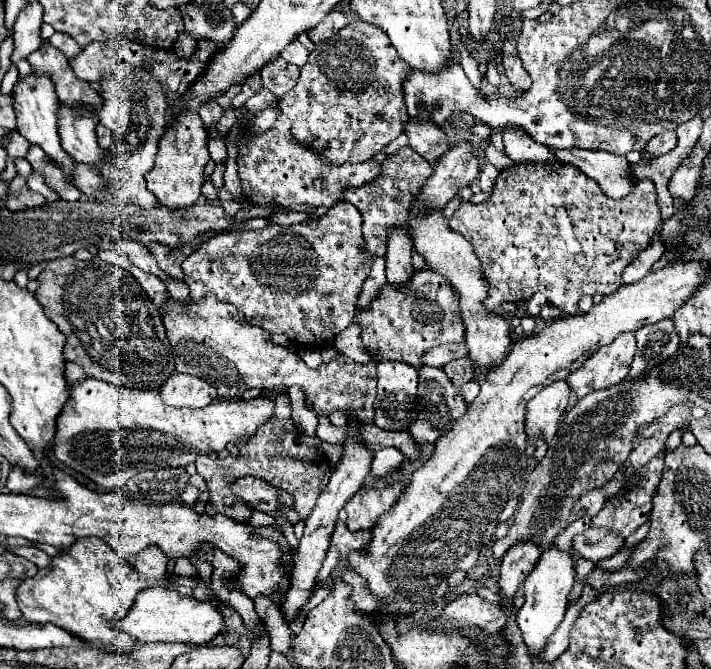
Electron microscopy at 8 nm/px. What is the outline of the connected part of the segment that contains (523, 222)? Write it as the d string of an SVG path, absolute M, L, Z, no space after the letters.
M528 162L502 170L486 202L462 202L450 218L450 228L474 246L482 274L488 280L486 310L496 312L502 302L526 302L536 292L542 292L548 302L558 306L564 314L578 314L578 300L584 294L608 296L622 286L622 270L648 246L658 222L660 210L656 206L656 188L652 180L638 180L632 194L624 200L608 200L584 172L570 164Z

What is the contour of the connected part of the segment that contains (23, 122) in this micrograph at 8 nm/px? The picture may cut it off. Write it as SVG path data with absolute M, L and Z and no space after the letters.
M30 72L24 78L18 78L16 86L14 86L14 112L16 112L16 130L30 142L30 144L38 144L52 160L56 160L60 164L60 168L64 170L66 176L72 178L72 170L74 170L74 160L72 156L68 156L62 146L60 146L60 138L58 138L58 96L54 92L54 84L48 76L36 76L34 72Z

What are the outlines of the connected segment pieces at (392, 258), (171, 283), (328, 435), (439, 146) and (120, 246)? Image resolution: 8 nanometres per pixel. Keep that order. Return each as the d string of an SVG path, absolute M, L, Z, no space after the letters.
M394 228L388 238L386 252L386 280L394 286L404 286L414 274L412 266L412 242L408 240L404 228Z
M166 276L164 284L166 284L166 288L168 288L168 294L170 294L172 298L176 298L176 300L190 300L186 284L184 284L184 282L180 282L178 278L172 278L172 276Z
M320 418L318 428L316 428L316 436L318 436L320 440L324 440L324 442L342 446L348 434L346 434L346 426L344 426L344 428L338 428L338 426L332 426L328 418Z
M410 118L404 132L410 138L410 146L420 156L424 156L430 164L436 164L440 160L440 156L444 156L444 152L448 152L448 148L450 148L450 142L448 142L446 134L434 122Z
M124 240L124 242L114 242L114 244L112 244L112 250L118 250L118 252L122 252L122 254L126 254L128 260L130 260L134 266L138 266L138 268L142 268L142 270L146 270L146 272L152 272L152 274L156 274L156 276L166 276L166 272L162 272L162 270L158 268L154 256L148 252L148 248L146 248L144 244Z

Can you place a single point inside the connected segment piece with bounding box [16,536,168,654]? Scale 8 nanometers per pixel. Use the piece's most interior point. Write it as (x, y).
(86, 590)

